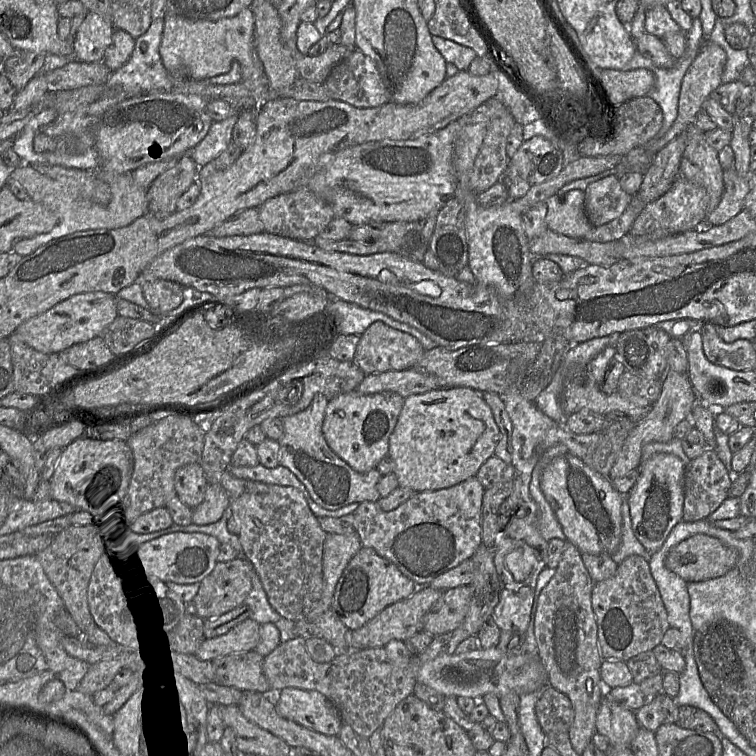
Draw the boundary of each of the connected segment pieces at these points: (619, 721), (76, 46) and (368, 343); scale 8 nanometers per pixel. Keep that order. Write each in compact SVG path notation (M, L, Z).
M603 697L597 712L596 732L606 736L611 746L630 747L640 727L634 711Z
M87 12L73 41L74 58L82 62L103 62L115 28L94 12Z
M377 321L360 336L353 360L367 375L412 368L424 353L416 338Z

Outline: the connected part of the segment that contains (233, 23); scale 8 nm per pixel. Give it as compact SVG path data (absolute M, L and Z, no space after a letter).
M245 8L233 17L217 21L166 15L159 53L166 70L177 79L205 80L229 72L232 64L237 62L246 88L254 90L256 86L268 86L263 65L255 50L254 32L251 8Z

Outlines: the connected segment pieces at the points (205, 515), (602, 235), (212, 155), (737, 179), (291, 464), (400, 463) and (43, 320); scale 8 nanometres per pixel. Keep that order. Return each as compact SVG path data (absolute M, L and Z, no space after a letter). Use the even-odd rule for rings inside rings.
M208 483L202 503L192 509L192 523L197 525L215 523L221 519L230 501L220 483Z
M632 197L631 204L628 204L620 217L605 225L593 227L584 240L590 242L609 242L630 234L630 229L634 223L633 220L643 207L644 203L640 199Z
M238 112L222 121L213 122L206 136L189 152L199 168L212 162L228 148L232 142L232 131L237 118Z
M733 167L724 171L724 193L718 206L706 217L706 224L722 225L745 209L745 199L751 189L751 175L740 176Z
M316 394L305 410L282 418L283 434L277 440L280 446L279 466L289 469L305 486L312 500L324 509L338 510L352 503L377 502L381 498L377 484L382 475L376 469L366 473L356 472L329 448L324 439L322 425L328 402L325 395Z
M467 387L438 388L404 399L397 424L389 437L387 456L393 462L393 474L399 487L415 492L436 491L475 477L481 465L494 455L500 430L493 413L480 392Z
M86 292L73 295L50 309L21 323L13 333L33 349L43 353L60 353L72 345L101 336L103 330L118 316L116 296L106 292Z

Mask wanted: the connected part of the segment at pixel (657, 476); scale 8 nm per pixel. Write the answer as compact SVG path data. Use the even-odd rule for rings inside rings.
M658 453L641 462L637 483L628 495L632 531L652 555L663 545L672 529L683 518L684 478L686 464L676 455Z

